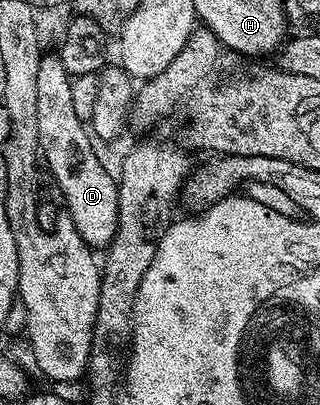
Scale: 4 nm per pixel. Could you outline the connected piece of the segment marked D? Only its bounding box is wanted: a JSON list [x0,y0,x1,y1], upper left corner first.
[37,54,119,249]

